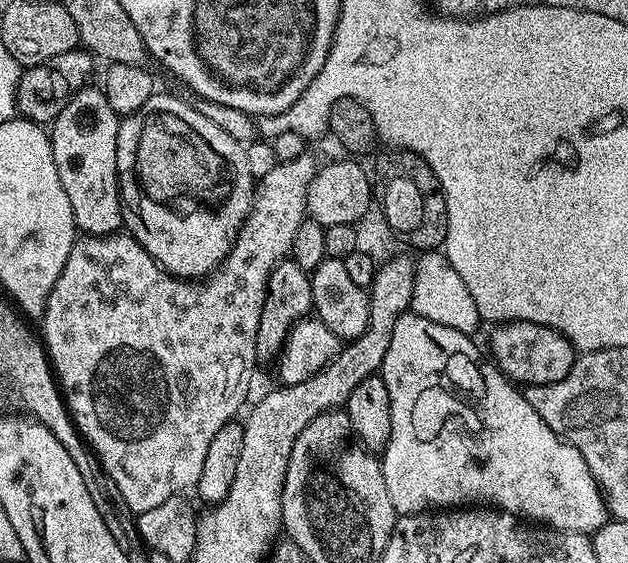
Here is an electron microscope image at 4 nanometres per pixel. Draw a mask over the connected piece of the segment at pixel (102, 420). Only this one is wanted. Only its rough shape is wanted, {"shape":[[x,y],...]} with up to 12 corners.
{"shape":[[317,161],[227,259],[73,244],[43,309],[71,421],[138,516],[198,487],[257,367]]}

